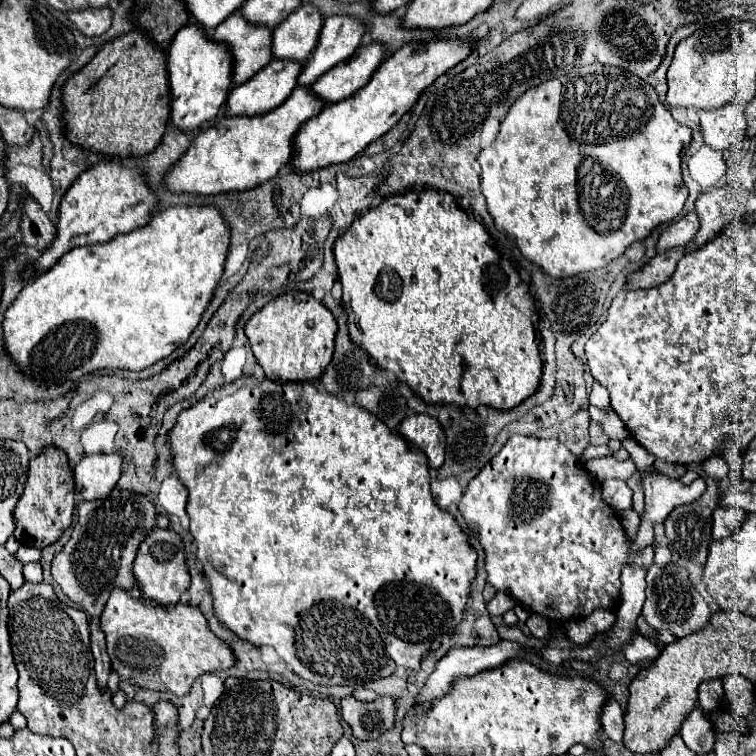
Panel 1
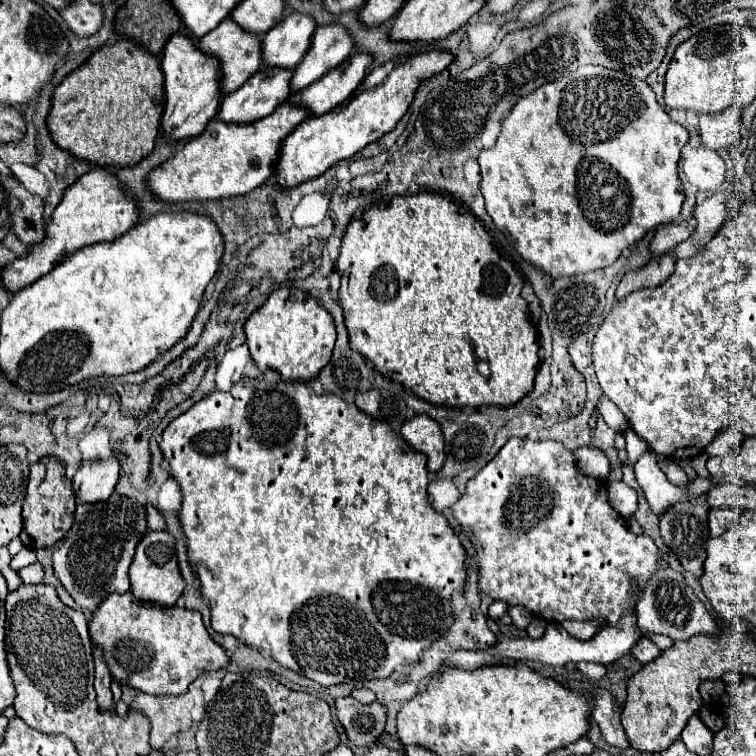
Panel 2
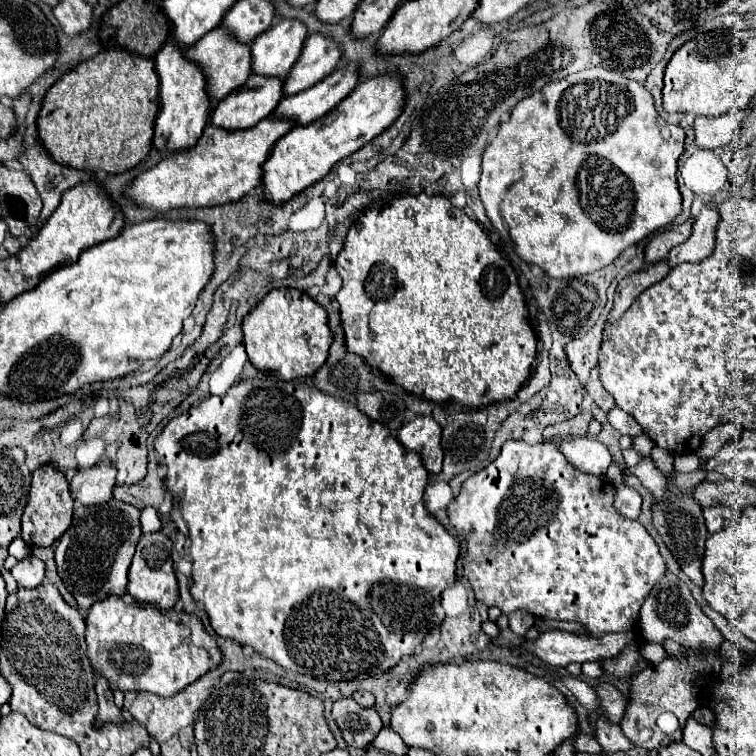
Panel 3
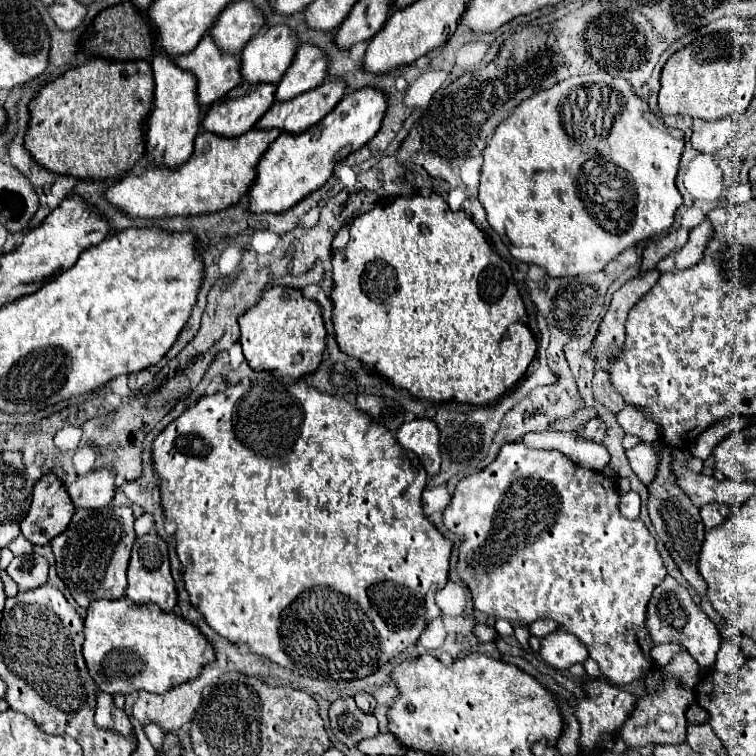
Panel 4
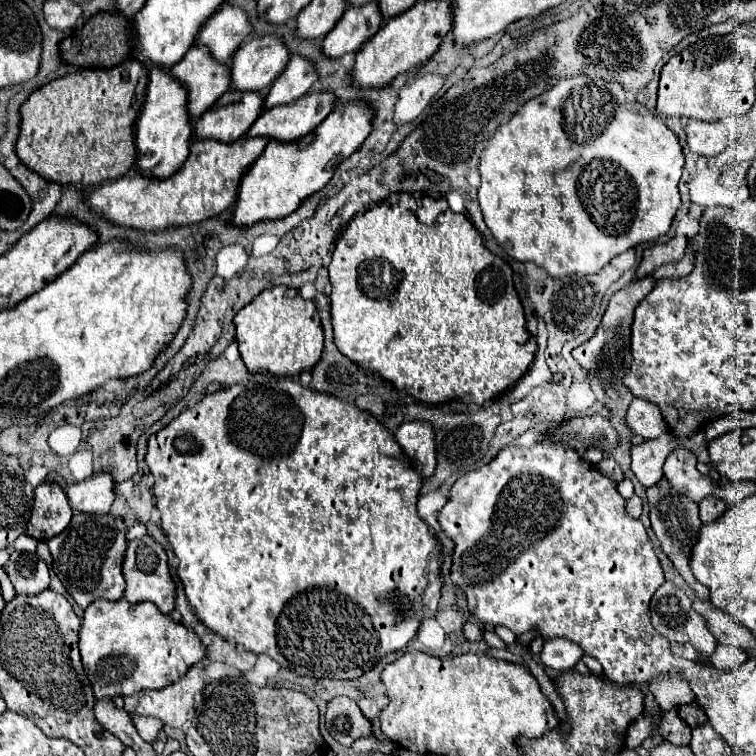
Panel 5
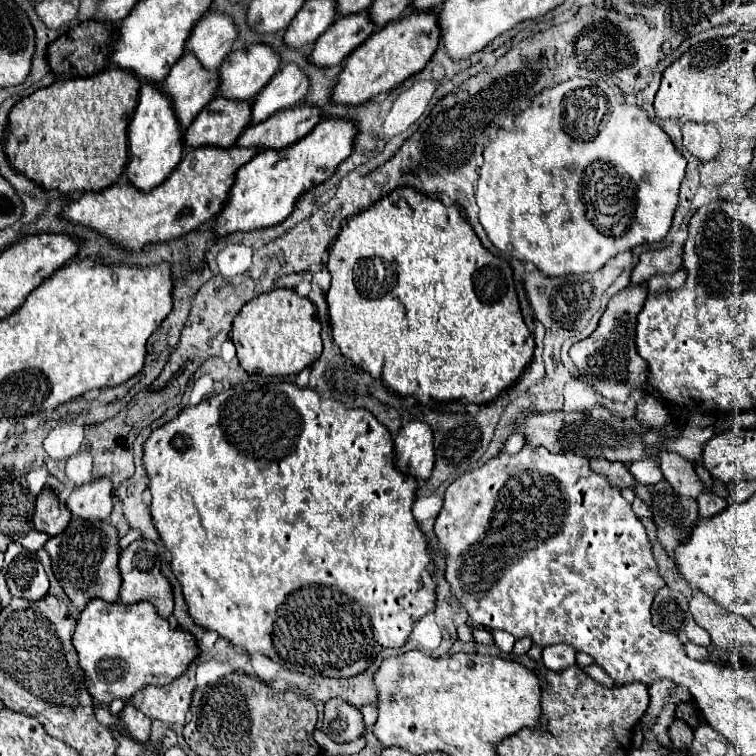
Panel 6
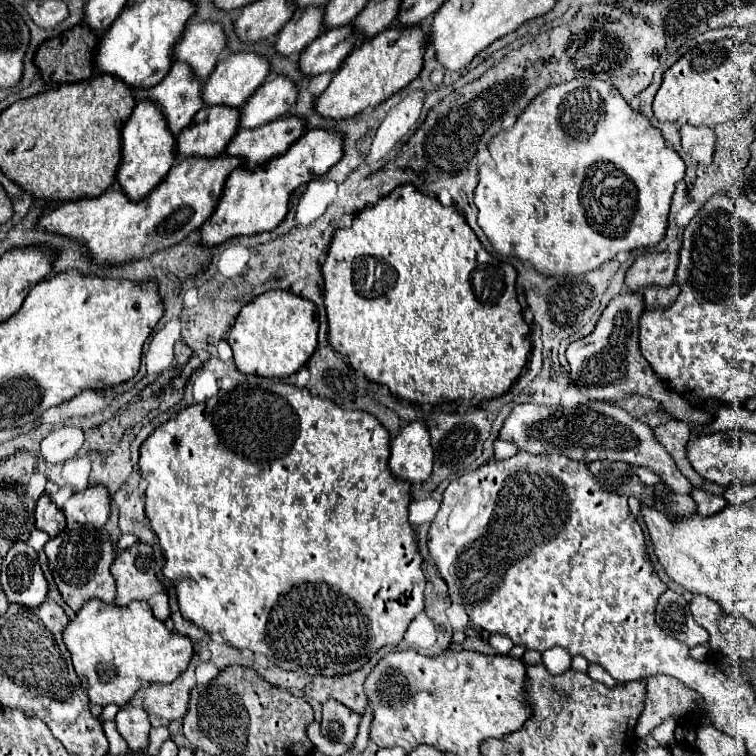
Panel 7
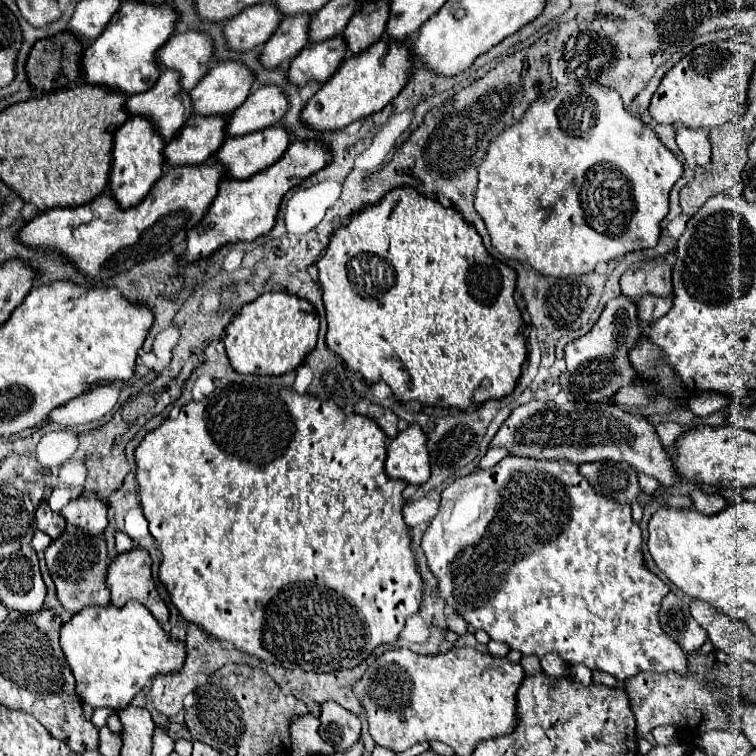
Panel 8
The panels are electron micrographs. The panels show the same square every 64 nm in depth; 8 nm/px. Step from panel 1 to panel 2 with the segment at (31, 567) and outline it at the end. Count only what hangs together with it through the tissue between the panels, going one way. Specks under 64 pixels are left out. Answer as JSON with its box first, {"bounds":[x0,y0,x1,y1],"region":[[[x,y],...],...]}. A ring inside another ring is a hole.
{"bounds":[18,562,44,584],"region":[[[34,562],[30,566],[24,566],[18,570],[18,576],[22,580],[22,584],[40,584],[44,578],[44,570],[40,562]]]}

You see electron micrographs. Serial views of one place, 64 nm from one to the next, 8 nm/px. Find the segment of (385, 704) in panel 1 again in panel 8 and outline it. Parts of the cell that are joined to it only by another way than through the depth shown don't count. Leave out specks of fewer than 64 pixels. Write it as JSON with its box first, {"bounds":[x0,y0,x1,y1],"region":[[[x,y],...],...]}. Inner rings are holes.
{"bounds":[320,702,360,754],"region":[[[324,702],[320,710],[320,736],[338,754],[348,752],[360,740],[360,718],[336,702]]]}

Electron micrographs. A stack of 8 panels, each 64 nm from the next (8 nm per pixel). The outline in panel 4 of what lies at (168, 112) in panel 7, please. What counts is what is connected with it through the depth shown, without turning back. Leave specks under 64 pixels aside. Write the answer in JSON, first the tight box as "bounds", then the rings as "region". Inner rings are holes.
{"bounds":[176,36,240,108],"region":[[[202,36],[192,52],[176,58],[176,66],[194,74],[200,108],[214,104],[240,84],[240,60],[236,56],[222,54],[208,36]]]}

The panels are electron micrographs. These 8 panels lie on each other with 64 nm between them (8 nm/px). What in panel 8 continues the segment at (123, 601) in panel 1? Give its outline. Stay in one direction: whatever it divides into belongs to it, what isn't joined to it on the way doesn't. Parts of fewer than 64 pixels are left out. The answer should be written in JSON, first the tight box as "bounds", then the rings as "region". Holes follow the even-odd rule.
{"bounds":[60,600,186,708],"region":[[[136,600],[128,602],[122,608],[88,606],[82,612],[74,614],[68,622],[62,624],[60,646],[76,678],[76,696],[92,708],[126,708],[130,700],[146,686],[148,680],[152,680],[158,674],[180,670],[186,658],[184,642],[176,642],[168,634],[164,634],[162,626],[156,622],[150,610]]]}

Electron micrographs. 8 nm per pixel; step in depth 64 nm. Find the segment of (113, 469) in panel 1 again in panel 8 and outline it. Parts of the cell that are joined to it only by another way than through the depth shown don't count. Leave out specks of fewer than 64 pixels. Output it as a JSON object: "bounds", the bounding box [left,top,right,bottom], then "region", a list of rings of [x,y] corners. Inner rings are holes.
{"bounds":[60,496,108,536],"region":[[[78,496],[68,506],[64,506],[60,514],[66,518],[66,522],[76,526],[78,530],[82,530],[90,536],[100,536],[104,532],[104,528],[108,526],[106,510],[108,510],[108,506],[104,500],[100,500],[96,496],[92,496],[92,498]]]}

